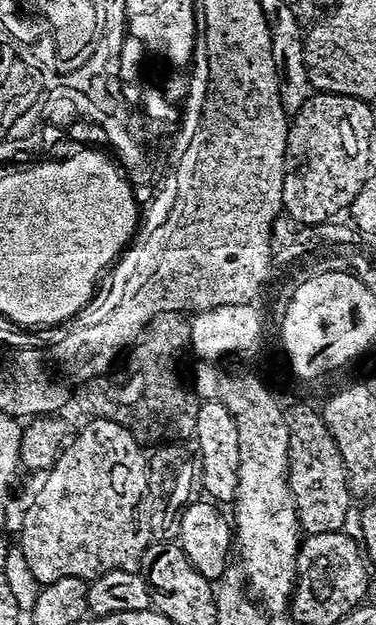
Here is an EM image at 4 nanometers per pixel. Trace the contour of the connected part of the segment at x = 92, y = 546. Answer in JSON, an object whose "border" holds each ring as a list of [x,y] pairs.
{"border":[[[94,417],[88,420],[79,432],[74,432],[75,440],[71,439],[62,448],[56,462],[42,476],[43,484],[23,515],[21,554],[27,559],[40,585],[61,581],[61,577],[81,577],[90,581],[110,571],[138,568],[143,554],[144,559],[148,554],[147,546],[152,546],[153,543],[151,494],[147,476],[148,456],[145,454],[144,444],[135,439],[129,429],[113,421]]]}

